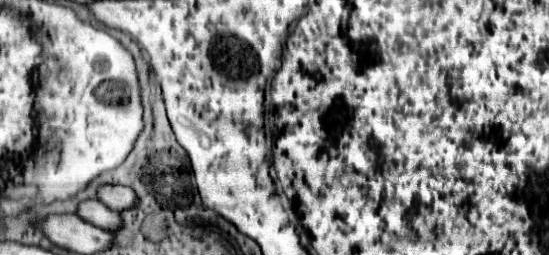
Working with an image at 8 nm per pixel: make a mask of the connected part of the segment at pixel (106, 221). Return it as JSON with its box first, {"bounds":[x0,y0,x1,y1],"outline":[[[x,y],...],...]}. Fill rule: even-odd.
{"bounds":[76,199,120,229],"outline":[[[86,199],[86,201],[80,201],[78,203],[78,209],[76,209],[76,215],[82,217],[84,221],[100,227],[100,229],[118,229],[120,227],[120,215],[116,211],[108,211],[106,205],[102,205],[100,201],[96,199]]]}

